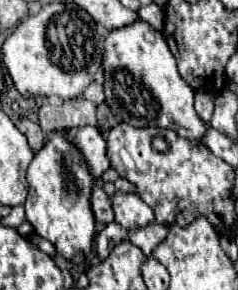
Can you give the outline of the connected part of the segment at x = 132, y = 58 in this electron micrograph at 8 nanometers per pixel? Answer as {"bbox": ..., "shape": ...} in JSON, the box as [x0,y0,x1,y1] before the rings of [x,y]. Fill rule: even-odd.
{"bbox":[104,20,206,142],"shape":[[[138,20],[126,28],[112,30],[104,42],[104,92],[106,104],[120,122],[130,126],[160,126],[178,132],[192,142],[206,134],[206,122],[194,110],[194,90],[182,80],[162,32]]]}

